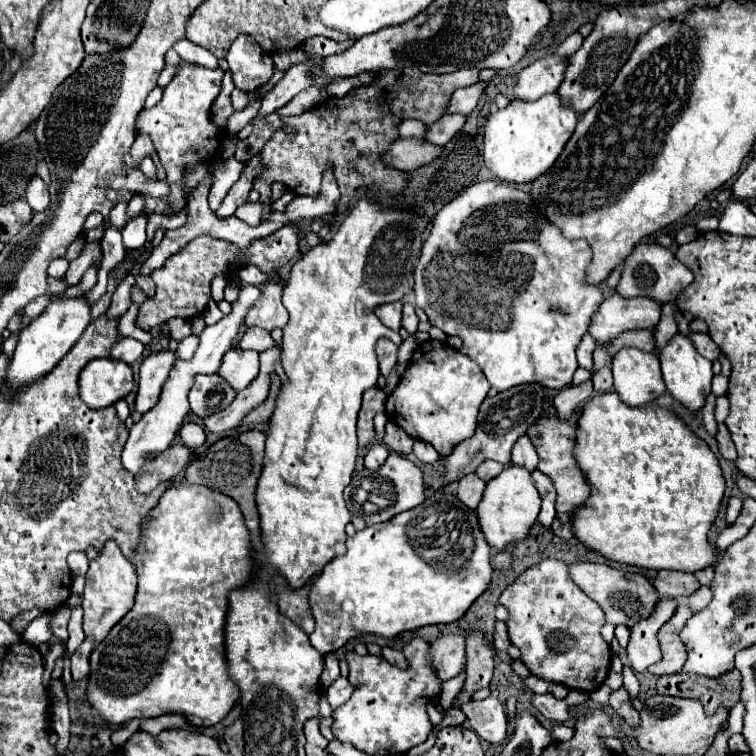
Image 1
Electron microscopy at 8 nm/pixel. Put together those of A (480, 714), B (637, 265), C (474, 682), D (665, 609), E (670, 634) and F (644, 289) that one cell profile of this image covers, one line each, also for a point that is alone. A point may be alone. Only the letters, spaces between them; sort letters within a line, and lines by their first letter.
A
B F
C
D
E

